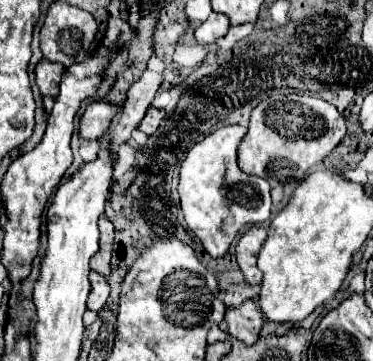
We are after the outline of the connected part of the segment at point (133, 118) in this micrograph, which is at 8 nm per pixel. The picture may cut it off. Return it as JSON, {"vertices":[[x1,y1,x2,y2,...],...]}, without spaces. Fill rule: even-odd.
{"vertices":[[144,71,144,75,140,77,138,83,134,83,128,89,128,99,122,107,122,117,118,119,116,127,110,131,110,153,116,157,118,147,126,141,130,141,130,133,132,129,138,127,138,123,142,121,142,117,146,115,156,91,162,85,162,73,154,73,154,71]]}

